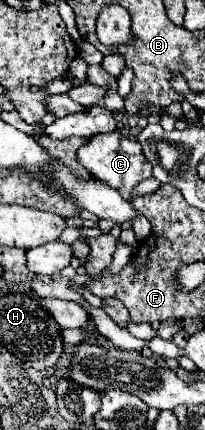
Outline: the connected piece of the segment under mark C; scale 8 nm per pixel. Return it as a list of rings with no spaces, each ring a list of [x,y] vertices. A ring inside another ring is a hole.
[[[118,131],[114,133],[106,133],[106,135],[94,135],[86,145],[82,145],[78,149],[78,161],[90,169],[90,173],[102,181],[108,183],[110,187],[118,189],[120,195],[124,195],[126,199],[132,195],[132,189],[144,181],[152,177],[152,167],[148,163],[148,159],[142,153],[142,145],[138,141],[132,141],[124,135],[120,135]]]

